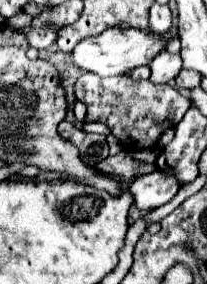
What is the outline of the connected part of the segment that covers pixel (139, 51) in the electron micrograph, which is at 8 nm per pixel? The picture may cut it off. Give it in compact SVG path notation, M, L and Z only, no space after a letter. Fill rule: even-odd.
M107 29L95 37L87 37L71 53L71 61L75 67L95 73L99 77L113 77L113 75L123 75L139 65L149 65L155 55L159 55L165 49L165 43L161 41L161 35L157 33L147 33L139 29Z

